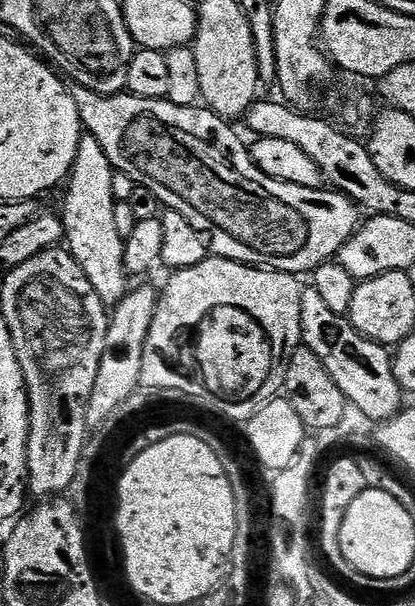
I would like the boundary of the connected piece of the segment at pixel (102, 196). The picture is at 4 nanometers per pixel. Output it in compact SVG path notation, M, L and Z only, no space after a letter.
M85 133L78 144L76 159L72 165L72 173L67 179L68 191L64 194L64 230L68 233L67 249L72 259L86 272L86 280L94 284L94 292L98 292L105 307L115 307L129 293L130 275L124 267L125 239L118 232L118 224L114 224L116 200L111 187L113 168L106 152L102 152L102 144L94 140L94 136Z

